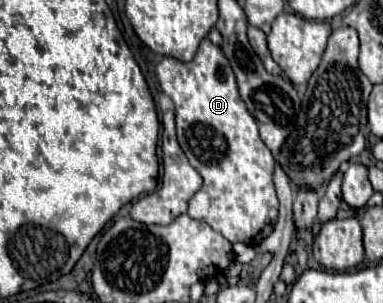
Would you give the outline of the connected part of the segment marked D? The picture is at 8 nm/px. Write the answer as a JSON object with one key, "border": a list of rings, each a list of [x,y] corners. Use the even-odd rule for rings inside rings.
{"border":[[[204,37],[198,47],[198,53],[194,55],[190,63],[182,63],[174,57],[164,57],[156,65],[156,77],[160,81],[162,91],[174,101],[178,143],[184,155],[188,157],[190,165],[204,179],[200,191],[194,193],[192,199],[188,201],[188,215],[208,223],[214,231],[218,231],[230,243],[240,241],[240,243],[256,247],[266,235],[270,235],[278,217],[278,197],[276,197],[274,181],[272,181],[274,157],[270,149],[262,143],[258,135],[258,125],[240,99],[236,79],[228,59],[224,57],[220,47],[216,47],[208,37]]]}

